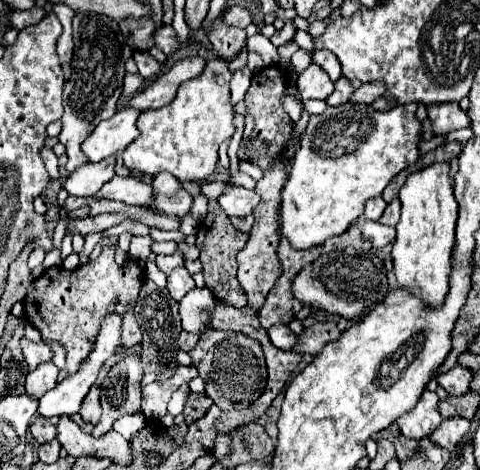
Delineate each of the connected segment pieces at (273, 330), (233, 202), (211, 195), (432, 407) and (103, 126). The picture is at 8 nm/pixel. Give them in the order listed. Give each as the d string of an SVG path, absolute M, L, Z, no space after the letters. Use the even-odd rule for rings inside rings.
M273 325L273 327L267 329L267 333L269 333L273 345L283 349L283 351L291 351L293 341L297 341L297 335L287 325Z
M227 187L219 197L219 205L223 207L223 211L227 215L237 215L237 217L253 213L257 203L259 203L257 193L243 187Z
M215 181L215 183L203 183L201 185L201 193L207 199L217 199L219 193L221 193L221 189L225 189L225 183L219 183L219 181Z
M425 389L423 395L419 397L417 405L397 419L397 425L399 425L401 433L405 437L417 439L417 441L429 437L429 433L433 433L433 429L437 429L439 421L443 419L437 413L437 403L439 403L437 393Z
M123 107L111 119L101 121L95 131L83 141L83 153L91 163L97 163L105 157L117 155L123 151L133 139L139 137L137 129L139 111Z

